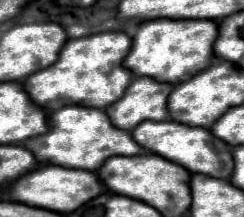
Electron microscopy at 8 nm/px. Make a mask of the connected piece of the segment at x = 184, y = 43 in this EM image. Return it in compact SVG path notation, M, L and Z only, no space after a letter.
M144 21L132 37L130 53L122 65L134 77L150 77L160 83L176 85L188 81L188 77L194 77L212 63L212 41L216 41L214 21Z

